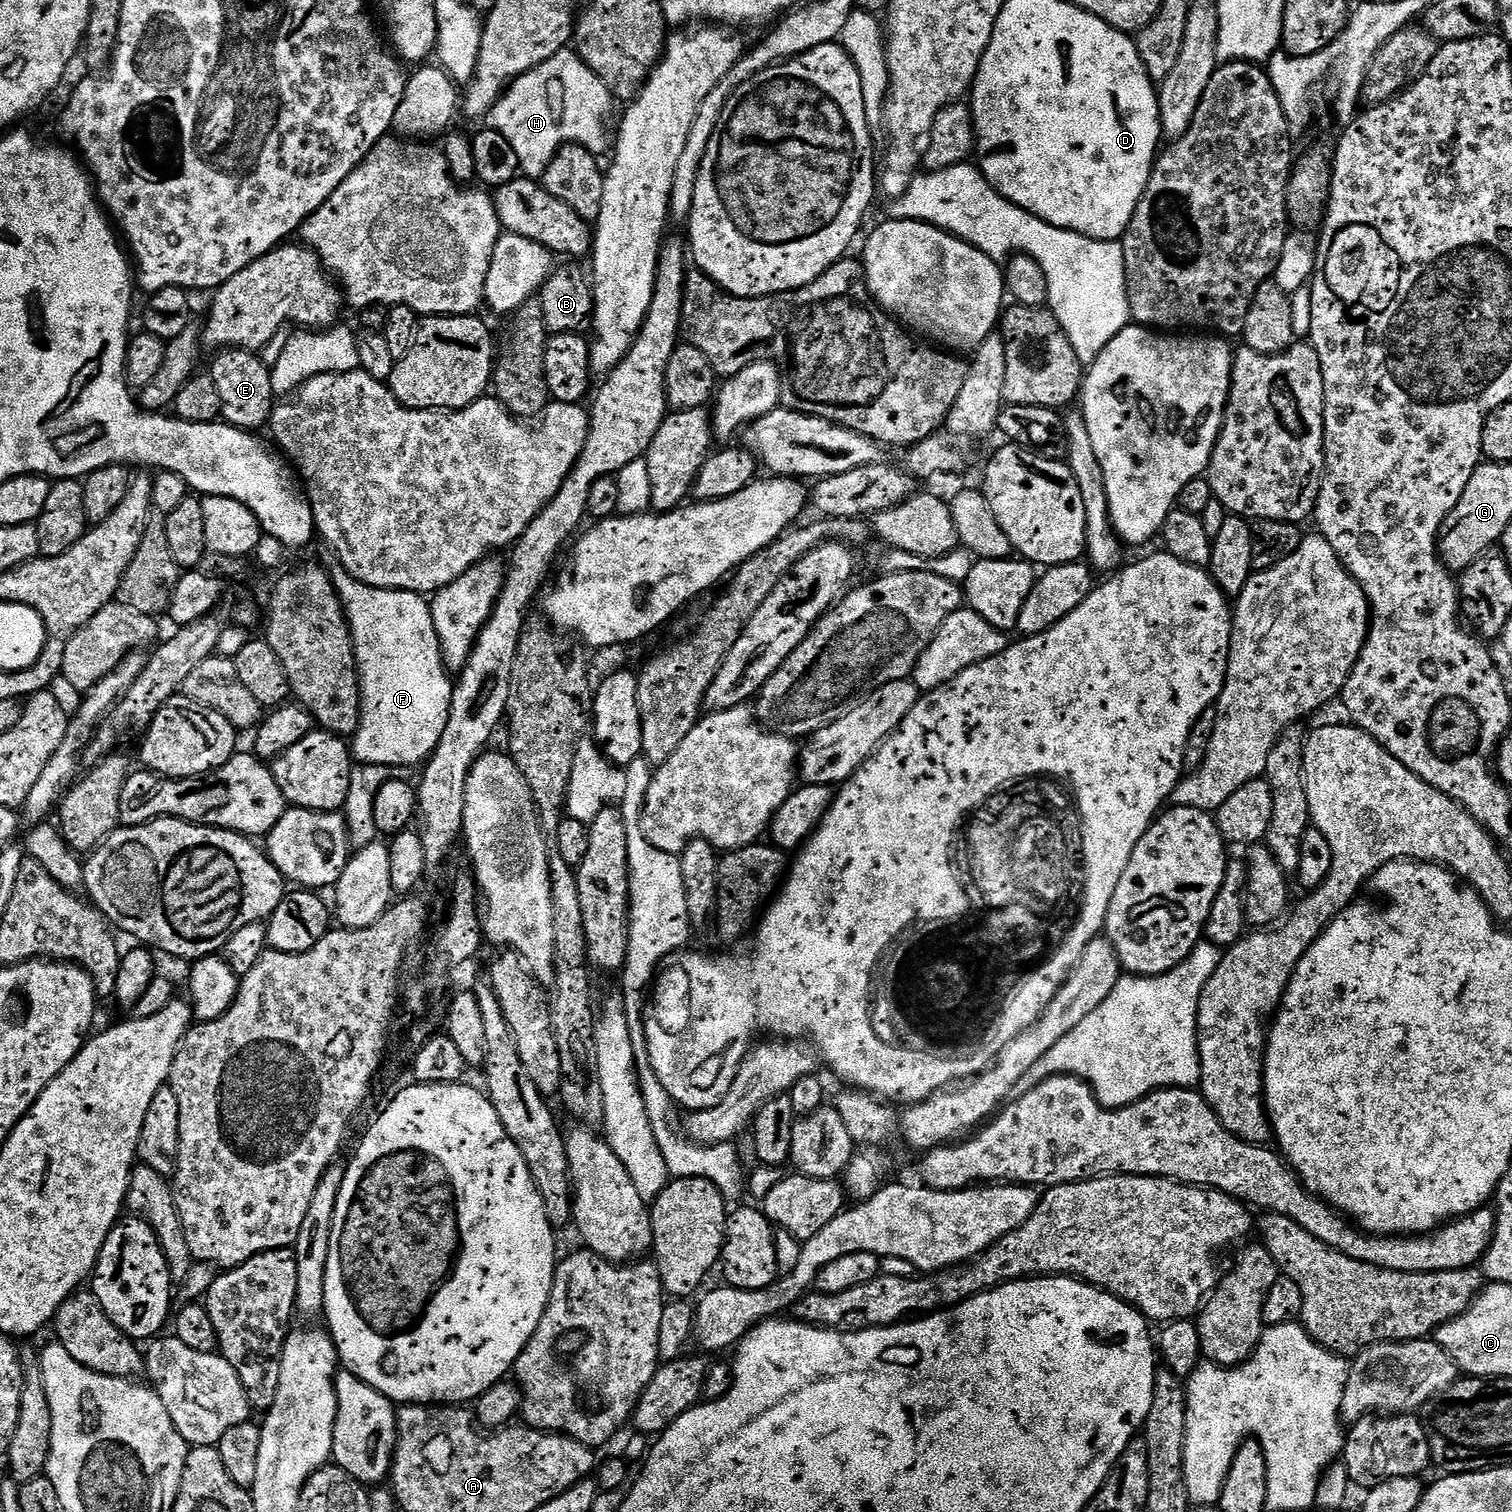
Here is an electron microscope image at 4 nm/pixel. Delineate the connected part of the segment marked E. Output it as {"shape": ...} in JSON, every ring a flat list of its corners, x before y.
{"shape":[[225,348,215,353,216,358,210,369,214,385,218,386,222,400,222,420,234,428,260,430,272,418,272,410,278,403,278,397,271,385,272,369,264,364,260,354,247,352,245,348]]}

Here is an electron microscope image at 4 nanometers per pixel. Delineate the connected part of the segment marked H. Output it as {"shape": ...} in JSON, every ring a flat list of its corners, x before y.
{"shape":[[565,50,554,54,554,58,550,58,545,64,538,65,534,70,512,81,507,92,492,107,486,120,498,134,502,134,502,138,506,138,506,142,510,142,510,146,514,146,518,153,521,173,528,178,540,178,556,157,557,150,565,144,581,144,583,148,597,154,604,154,607,148,609,151,608,119,612,116,612,104,614,105,614,97,607,86,584,65,584,61,575,51]]}

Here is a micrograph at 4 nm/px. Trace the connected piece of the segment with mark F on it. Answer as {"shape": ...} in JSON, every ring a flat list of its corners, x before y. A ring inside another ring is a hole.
{"shape":[[336,566,330,572,332,583,336,585,336,593,340,596,340,602,344,605,344,615,348,617,348,626,352,629,352,645,356,647,356,666,360,670,360,722,359,730,352,737,350,747,353,759,359,764,386,765,391,768,398,766,421,765,432,755,442,733,446,730,446,722,449,721,450,702,452,701,452,690,454,687,453,677,444,665,438,630,434,630,434,618,432,617,431,603,421,593,403,592,397,588,375,588,369,584,363,584,356,580,346,569]]}

